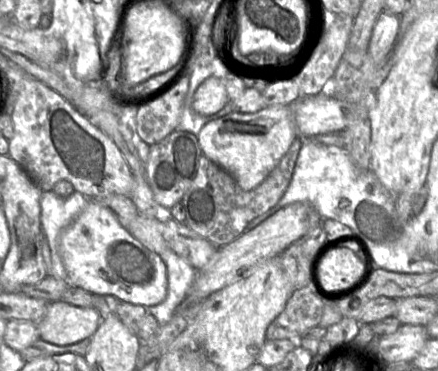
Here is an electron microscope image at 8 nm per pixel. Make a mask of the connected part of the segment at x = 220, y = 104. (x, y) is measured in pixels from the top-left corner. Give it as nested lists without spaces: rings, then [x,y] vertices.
[[[212,76],[203,81],[195,91],[192,109],[199,115],[209,116],[223,109],[229,101],[221,79]]]

